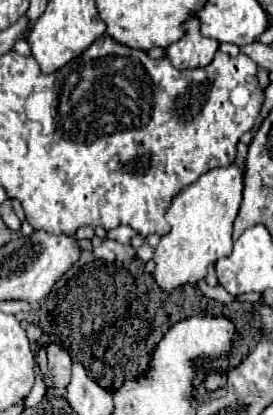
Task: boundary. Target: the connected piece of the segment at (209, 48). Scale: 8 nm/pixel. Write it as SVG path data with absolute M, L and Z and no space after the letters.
M188 18L184 22L186 34L166 48L166 58L176 68L200 68L208 66L218 50L218 42L200 34L200 26L196 18Z

